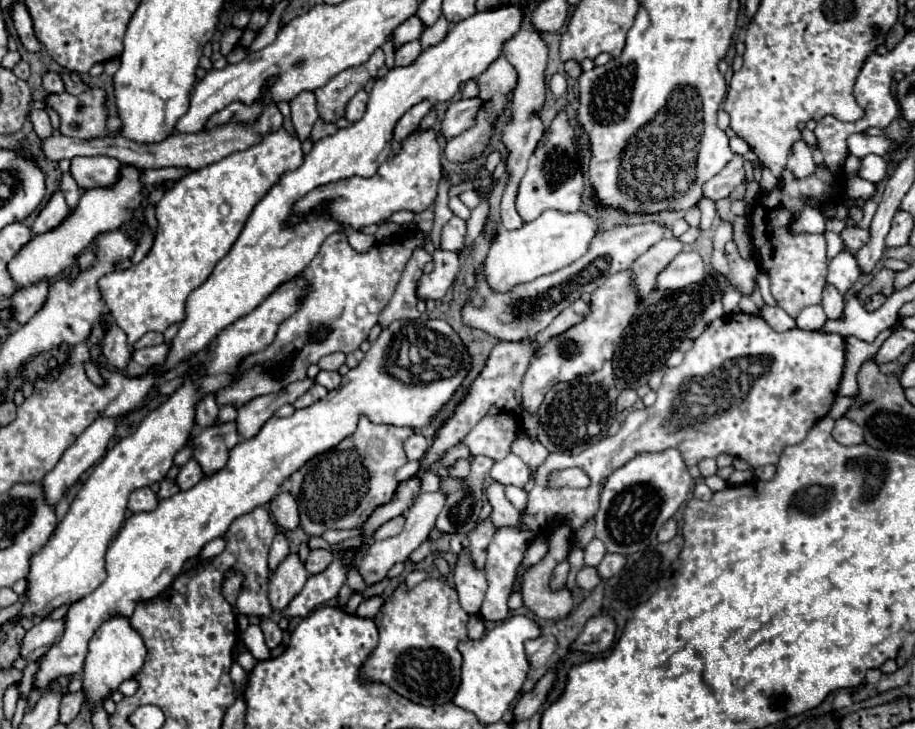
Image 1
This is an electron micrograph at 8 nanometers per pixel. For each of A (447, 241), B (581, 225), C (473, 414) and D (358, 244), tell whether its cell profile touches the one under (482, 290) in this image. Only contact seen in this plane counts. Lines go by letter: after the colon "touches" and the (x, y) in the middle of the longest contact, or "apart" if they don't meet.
A: apart
B: touches (537, 276)
C: touches (514, 341)
D: apart

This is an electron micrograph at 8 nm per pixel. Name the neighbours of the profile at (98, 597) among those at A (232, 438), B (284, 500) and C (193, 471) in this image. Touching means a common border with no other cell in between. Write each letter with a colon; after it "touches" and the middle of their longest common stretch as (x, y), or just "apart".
A: touches (226, 461)
B: touches (274, 497)
C: touches (193, 486)

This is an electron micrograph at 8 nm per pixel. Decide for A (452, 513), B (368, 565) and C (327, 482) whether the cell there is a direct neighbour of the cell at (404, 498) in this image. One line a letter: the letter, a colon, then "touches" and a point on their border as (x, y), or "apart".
A: apart
B: touches (412, 503)
C: touches (381, 506)

